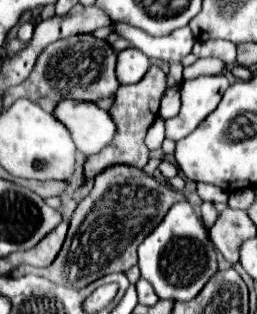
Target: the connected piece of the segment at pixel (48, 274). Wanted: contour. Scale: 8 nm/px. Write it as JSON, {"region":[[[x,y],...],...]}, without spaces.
{"region":[[[110,165],[96,175],[94,189],[78,203],[66,241],[54,263],[44,269],[24,265],[18,271],[20,275],[34,273],[46,277],[52,283],[74,289],[82,289],[84,285],[90,285],[108,273],[124,273],[136,265],[138,245],[156,229],[156,225],[164,219],[176,201],[182,201],[182,193],[176,193],[168,185],[158,183],[138,167]]]}

